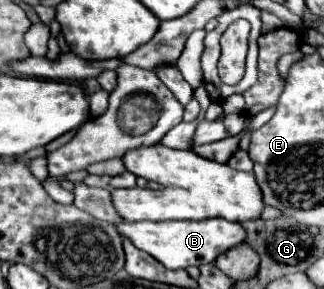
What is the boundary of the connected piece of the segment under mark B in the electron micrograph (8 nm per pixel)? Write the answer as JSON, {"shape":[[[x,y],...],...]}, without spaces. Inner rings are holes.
{"shape":[[[204,219],[204,221],[140,221],[140,223],[118,223],[118,233],[132,241],[132,245],[140,251],[146,251],[154,259],[158,259],[166,269],[186,269],[190,265],[206,265],[214,263],[218,255],[228,251],[240,241],[246,241],[244,229],[240,223],[232,223],[226,219]]]}

